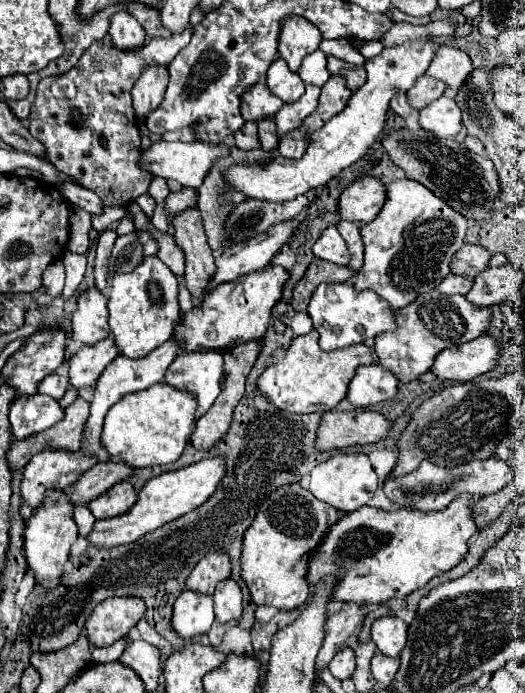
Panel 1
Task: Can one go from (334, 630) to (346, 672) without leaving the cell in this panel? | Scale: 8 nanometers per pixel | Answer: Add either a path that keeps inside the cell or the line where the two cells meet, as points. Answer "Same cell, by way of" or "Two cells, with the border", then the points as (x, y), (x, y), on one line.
Two cells, with the border (328, 668), (328, 666), (331, 664), (331, 661), (333, 660), (333, 657), (335, 657), (335, 655), (339, 653), (339, 651), (348, 648), (354, 648)

